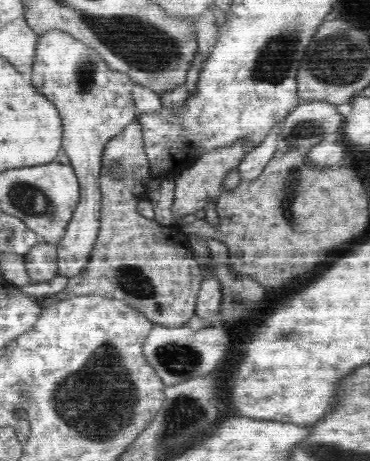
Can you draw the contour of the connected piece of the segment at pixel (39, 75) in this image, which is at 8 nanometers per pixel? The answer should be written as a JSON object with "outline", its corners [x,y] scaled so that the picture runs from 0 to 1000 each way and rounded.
{"outline":[[[138,65],[105,78],[84,161],[86,182],[103,202],[119,206],[154,236],[170,271],[168,325],[186,338],[203,380],[219,401],[219,434],[178,492],[168,516],[151,527],[157,597],[184,603],[214,597],[241,570],[251,536],[270,508],[273,416],[268,408],[270,367],[276,364],[276,328],[284,312],[316,289],[332,284],[362,258],[373,258],[376,241],[354,208],[362,180],[335,158],[300,150],[273,121],[230,93],[203,85],[184,69]]]}

